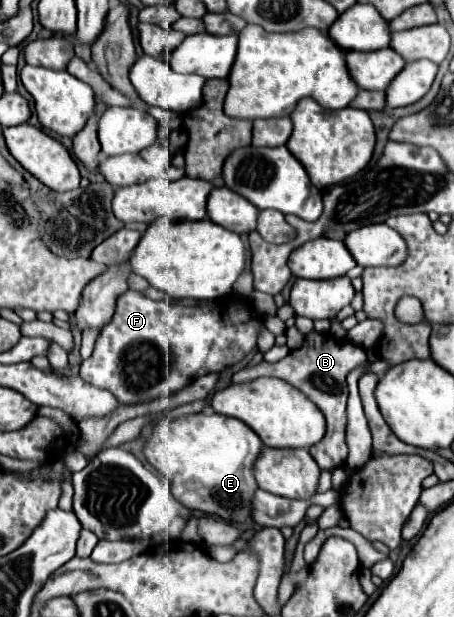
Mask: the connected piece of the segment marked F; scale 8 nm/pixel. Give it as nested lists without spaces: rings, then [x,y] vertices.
[[[127,291],[117,299],[117,309],[107,327],[101,329],[93,355],[81,363],[81,377],[99,389],[111,391],[123,405],[149,403],[159,397],[169,397],[185,385],[207,375],[239,363],[257,343],[261,317],[251,309],[235,309],[231,301],[215,301],[207,307],[181,307],[163,301],[147,299],[139,291]]]

